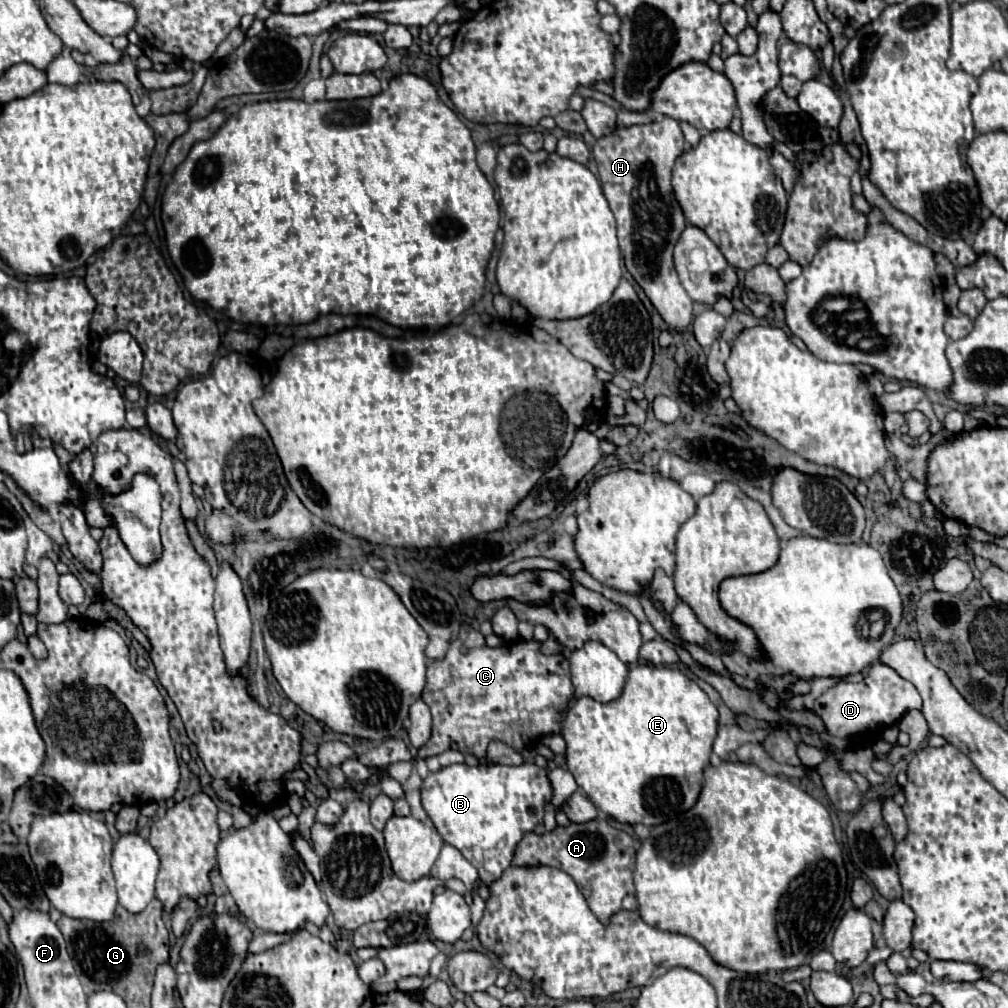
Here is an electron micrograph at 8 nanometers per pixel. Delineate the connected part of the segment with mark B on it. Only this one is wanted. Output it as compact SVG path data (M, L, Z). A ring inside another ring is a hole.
M528 762L520 766L450 764L438 772L430 772L422 782L422 806L426 814L442 840L458 848L478 870L478 894L482 900L490 898L492 882L510 866L512 850L516 850L520 838L538 824L544 824L544 806L552 800L552 794L548 768Z

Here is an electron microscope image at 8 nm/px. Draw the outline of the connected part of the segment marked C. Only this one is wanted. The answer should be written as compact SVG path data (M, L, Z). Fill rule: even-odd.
M464 624L458 638L450 644L446 658L432 662L428 668L422 700L432 710L432 738L418 750L418 758L436 756L452 744L456 744L462 754L484 758L490 740L502 740L514 750L522 750L544 734L558 734L562 728L562 710L574 698L574 686L570 680L568 660L560 652L544 656L540 648L542 644L536 640L520 640L498 648L488 648L484 636L470 624ZM462 644L468 646L468 654L460 652Z

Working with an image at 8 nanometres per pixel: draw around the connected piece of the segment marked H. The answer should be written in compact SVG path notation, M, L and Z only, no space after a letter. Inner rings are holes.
M668 116L650 124L616 128L592 148L604 196L618 222L618 242L624 264L672 330L688 330L694 304L678 280L672 258L672 250L686 228L686 218L674 198L670 172L676 158L686 150L688 144L678 122Z

